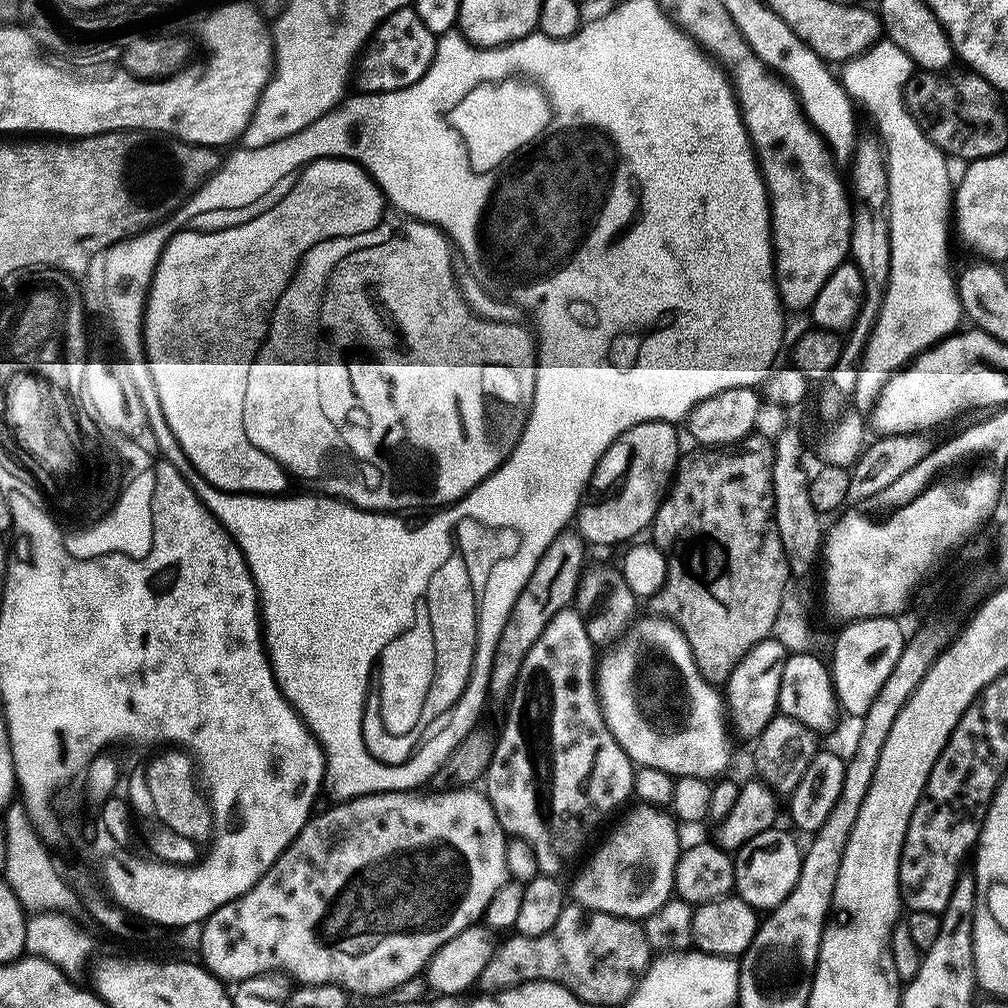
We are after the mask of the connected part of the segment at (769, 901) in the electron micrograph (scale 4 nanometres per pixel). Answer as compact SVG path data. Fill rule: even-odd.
M780 826L766 829L762 834L750 838L750 842L737 848L734 853L735 895L740 896L750 907L757 910L776 908L794 890L798 882L801 859L801 845L796 845L796 840L790 833L783 832Z

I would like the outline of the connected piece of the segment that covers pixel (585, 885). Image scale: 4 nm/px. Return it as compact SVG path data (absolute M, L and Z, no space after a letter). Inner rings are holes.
M640 802L635 806L637 808L597 846L596 853L585 862L584 869L577 874L572 888L570 884L571 899L573 896L581 904L581 909L589 908L592 914L619 916L625 921L640 922L663 907L673 895L674 870L682 851L680 832L676 829L678 821L671 811L655 804Z

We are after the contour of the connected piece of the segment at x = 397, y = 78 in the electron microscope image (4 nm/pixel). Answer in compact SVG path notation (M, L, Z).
M415 7L399 8L397 12L391 12L380 21L355 65L354 80L360 83L359 91L364 94L396 92L399 88L418 82L432 65L437 43L437 37L426 30L426 26L422 26L422 18L418 18Z

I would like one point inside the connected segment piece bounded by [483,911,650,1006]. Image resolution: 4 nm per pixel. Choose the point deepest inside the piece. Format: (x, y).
(560, 956)

